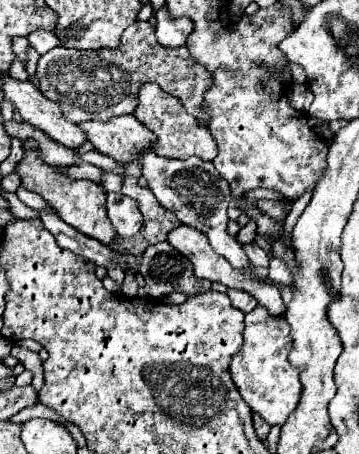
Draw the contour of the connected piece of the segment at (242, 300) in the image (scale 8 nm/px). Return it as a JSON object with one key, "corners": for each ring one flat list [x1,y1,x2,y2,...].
{"corners":[[228,290,226,294,230,296,232,306,238,308,240,312,244,312,244,314,248,314,250,310,256,308,256,300,254,300,250,294,246,294,246,292,240,292,240,290]]}

